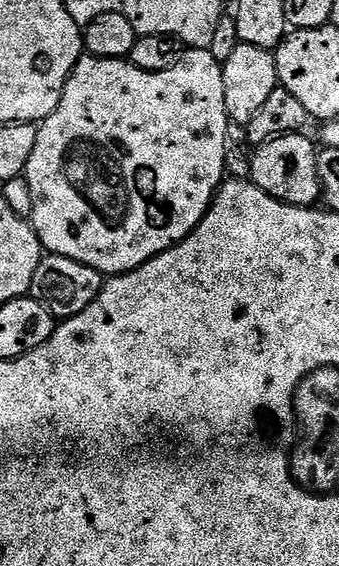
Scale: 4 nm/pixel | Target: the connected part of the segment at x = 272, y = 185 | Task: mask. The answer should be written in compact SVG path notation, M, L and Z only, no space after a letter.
M308 134L284 135L267 141L256 148L253 155L253 175L251 182L263 193L275 197L280 203L290 203L296 207L313 207L321 199L321 181L317 168L318 148L308 139Z

